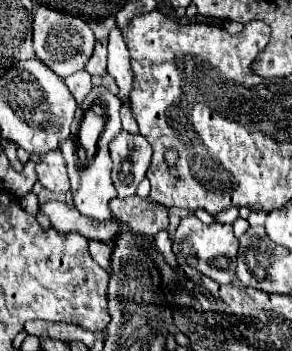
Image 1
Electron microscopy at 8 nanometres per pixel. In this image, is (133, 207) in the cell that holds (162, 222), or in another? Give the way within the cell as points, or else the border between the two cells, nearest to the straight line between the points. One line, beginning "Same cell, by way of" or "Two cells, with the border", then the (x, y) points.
Same cell, by way of (154, 208)

